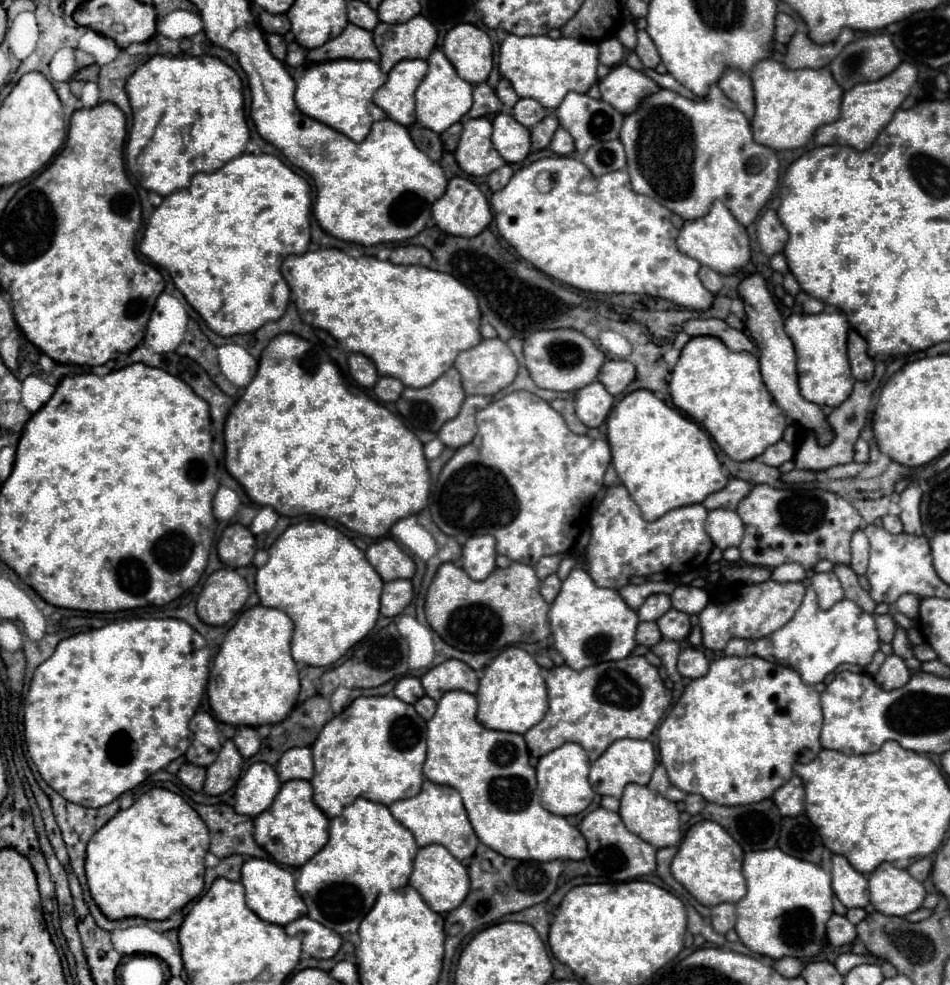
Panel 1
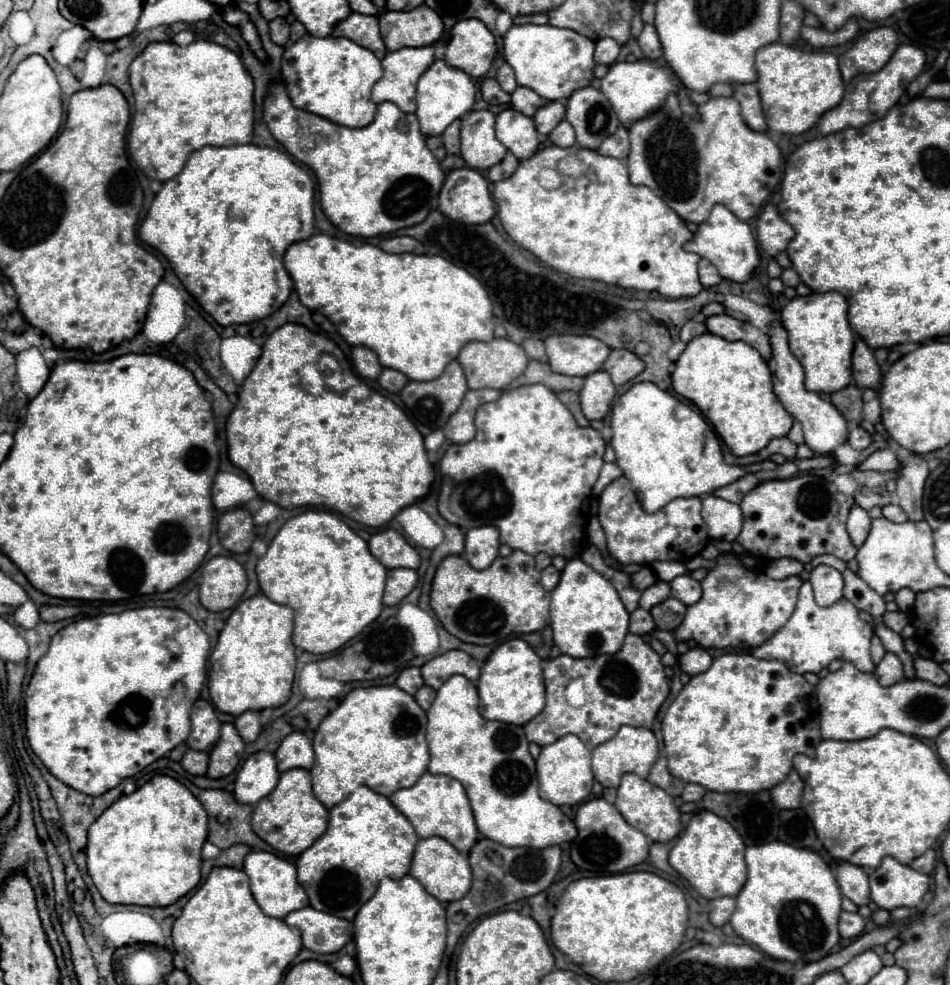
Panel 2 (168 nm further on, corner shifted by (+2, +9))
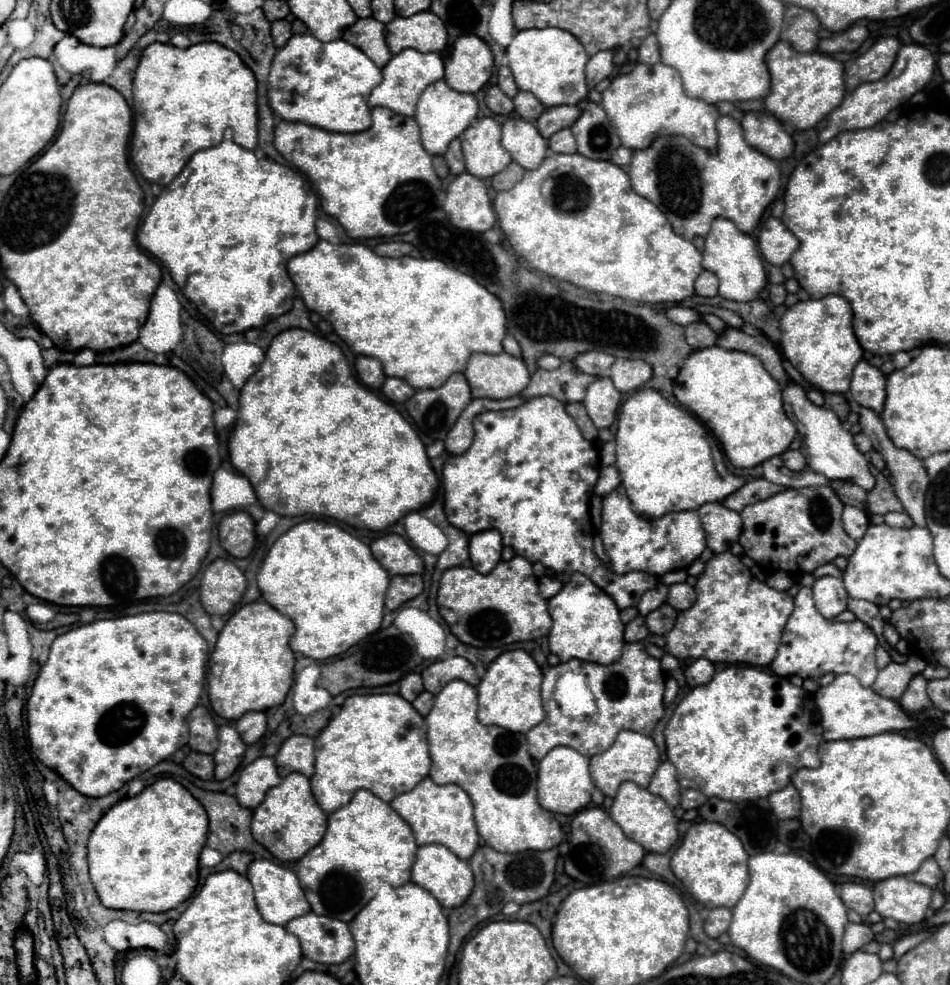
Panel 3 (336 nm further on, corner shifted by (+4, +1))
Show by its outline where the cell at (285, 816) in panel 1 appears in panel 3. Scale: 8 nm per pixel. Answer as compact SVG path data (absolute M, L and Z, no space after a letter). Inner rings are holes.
M288 774L280 786L268 790L264 802L254 810L254 818L250 824L254 840L268 848L278 860L290 862L300 860L312 846L316 846L326 830L326 812L316 804L310 780L304 774Z

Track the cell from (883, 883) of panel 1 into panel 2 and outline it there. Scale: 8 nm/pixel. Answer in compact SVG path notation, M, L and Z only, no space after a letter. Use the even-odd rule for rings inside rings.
M886 856L870 874L870 898L884 910L898 906L916 908L928 892L928 884L930 878L926 874Z

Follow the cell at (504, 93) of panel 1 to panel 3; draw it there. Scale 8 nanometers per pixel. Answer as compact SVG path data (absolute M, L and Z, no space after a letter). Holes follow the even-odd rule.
M502 66L502 68L498 70L498 88L500 88L506 96L510 96L510 98L514 98L514 96L518 94L518 86L516 86L516 82L514 82L512 72L510 72L508 66Z

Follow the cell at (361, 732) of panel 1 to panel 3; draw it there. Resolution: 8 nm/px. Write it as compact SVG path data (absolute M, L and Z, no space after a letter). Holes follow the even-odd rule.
M366 694L366 696L350 696L340 714L336 714L330 724L315 738L315 772L310 778L312 794L318 806L330 814L342 806L346 806L356 790L370 790L384 802L390 802L398 794L412 790L420 780L424 780L430 772L430 752L426 738L426 722L412 708L412 704L400 694Z

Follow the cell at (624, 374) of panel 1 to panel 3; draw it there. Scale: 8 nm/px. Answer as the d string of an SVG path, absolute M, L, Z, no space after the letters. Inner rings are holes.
M644 360L614 362L610 368L610 378L620 392L632 392L652 378L652 366Z

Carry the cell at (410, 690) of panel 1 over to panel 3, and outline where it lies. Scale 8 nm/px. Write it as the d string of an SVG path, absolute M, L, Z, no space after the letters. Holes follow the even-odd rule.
M408 674L402 678L402 684L400 684L400 696L406 698L408 702L414 702L414 698L424 692L424 686L422 686L422 678L420 674Z

